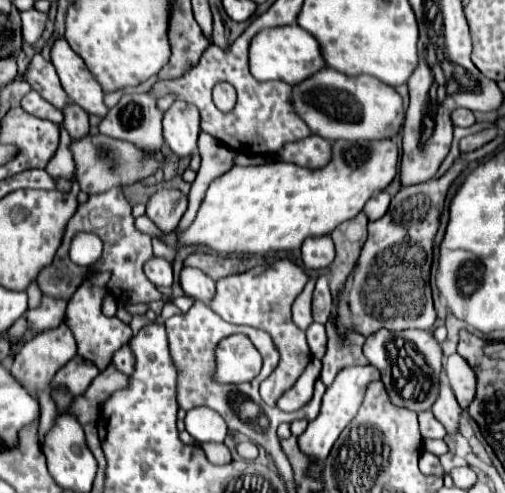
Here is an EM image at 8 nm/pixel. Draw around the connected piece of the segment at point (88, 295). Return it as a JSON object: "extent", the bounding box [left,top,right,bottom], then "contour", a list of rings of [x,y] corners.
{"extent":[65,272,131,370],"contour":[[[101,272],[99,276],[91,276],[89,280],[85,280],[77,292],[73,294],[73,298],[69,300],[67,304],[67,314],[65,314],[65,324],[71,328],[73,336],[75,336],[75,342],[77,342],[77,356],[85,358],[85,360],[91,360],[97,364],[99,370],[107,368],[111,356],[125,344],[131,340],[131,328],[127,324],[123,324],[117,316],[113,318],[107,318],[103,316],[101,312],[101,306],[103,306],[103,296],[107,294],[107,280],[109,280],[109,274],[107,272]]]}

